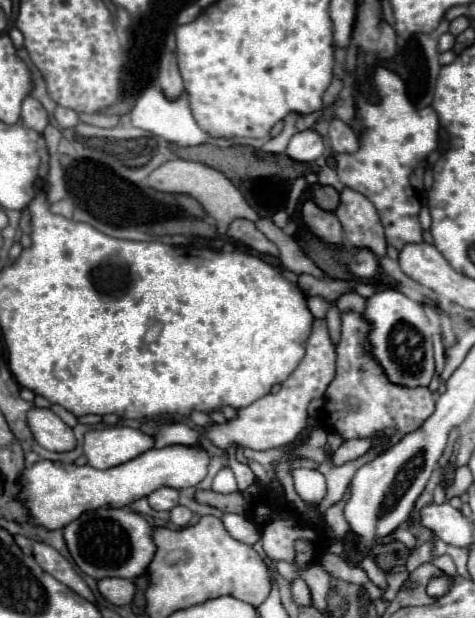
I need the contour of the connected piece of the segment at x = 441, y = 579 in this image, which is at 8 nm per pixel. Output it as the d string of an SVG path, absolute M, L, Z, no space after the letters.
M442 574L442 576L432 576L428 586L426 586L426 592L428 596L432 598L442 598L444 594L448 594L448 590L452 588L454 580L448 576L448 574Z

